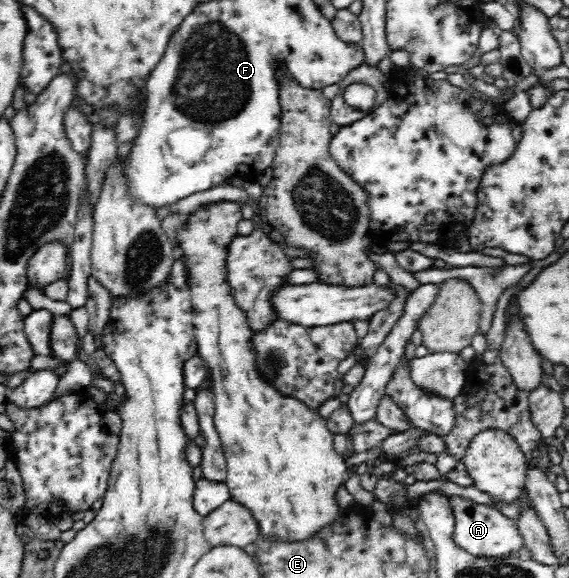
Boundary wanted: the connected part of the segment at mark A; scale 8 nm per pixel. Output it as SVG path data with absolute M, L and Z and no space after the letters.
M453 496L450 505L454 513L453 541L457 547L467 550L475 557L507 558L514 555L523 546L521 532L516 522L497 508L470 499Z

